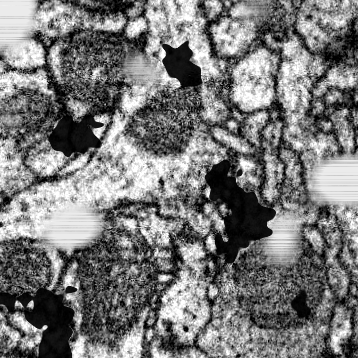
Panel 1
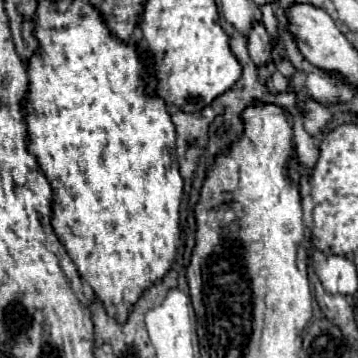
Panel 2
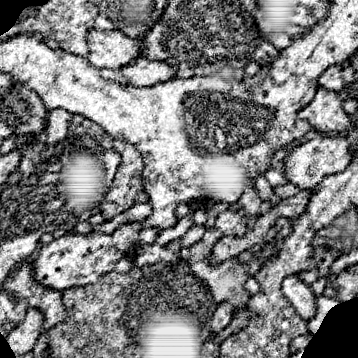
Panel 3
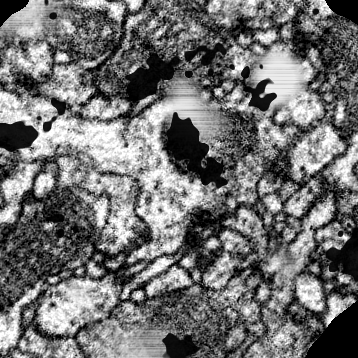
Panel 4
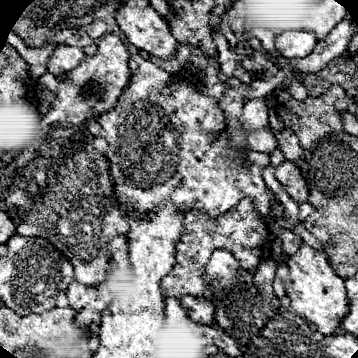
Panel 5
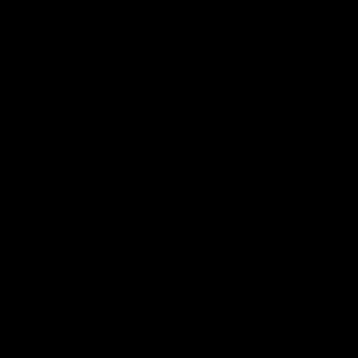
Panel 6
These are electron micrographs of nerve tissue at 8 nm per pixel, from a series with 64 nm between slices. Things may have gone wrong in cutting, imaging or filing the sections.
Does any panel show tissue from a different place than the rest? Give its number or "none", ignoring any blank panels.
2

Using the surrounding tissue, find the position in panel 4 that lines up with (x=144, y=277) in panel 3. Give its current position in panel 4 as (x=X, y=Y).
(x=154, y=304)

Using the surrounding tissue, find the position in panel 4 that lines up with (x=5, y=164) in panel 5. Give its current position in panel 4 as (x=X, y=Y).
(x=191, y=0)

